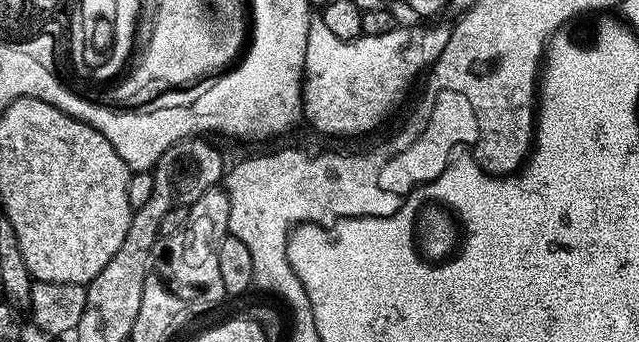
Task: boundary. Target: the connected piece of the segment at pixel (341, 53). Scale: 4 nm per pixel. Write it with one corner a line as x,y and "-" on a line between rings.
320,20
310,21
309,31
307,32
307,52
305,53
305,76
303,79
303,109
310,114
315,120
319,121
319,126
327,129
338,129
343,132
348,130
358,130
358,132
367,131
371,132
371,124
379,120
381,114
386,114
389,111
389,106
394,109
397,107
397,98
399,96
399,88
403,87
404,82
407,80
407,76
413,74
413,69
422,67
428,71
436,62
437,57
443,52
443,48
447,48
447,40
451,40
451,29
446,26
429,26
424,30
421,26
405,26
387,32
387,36
362,36
355,40
339,40
339,36
335,36
327,28
327,24
323,24

